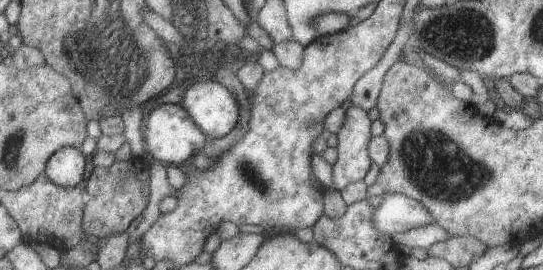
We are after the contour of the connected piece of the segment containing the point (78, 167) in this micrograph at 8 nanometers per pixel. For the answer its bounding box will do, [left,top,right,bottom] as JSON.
[46,147,88,188]

